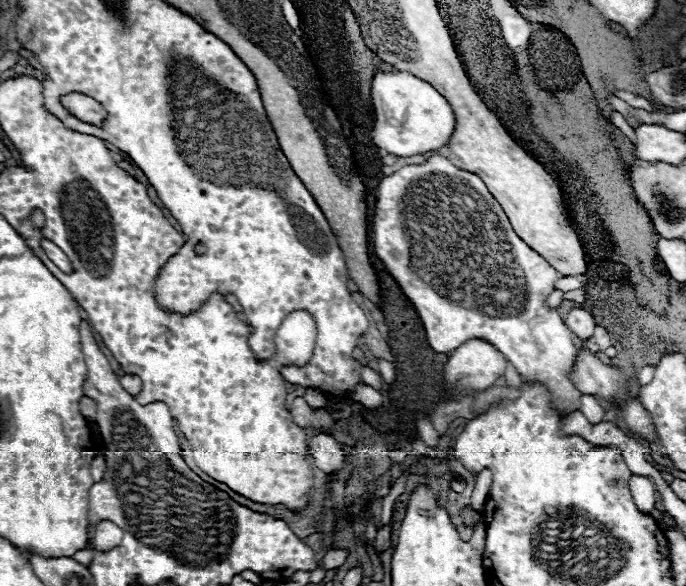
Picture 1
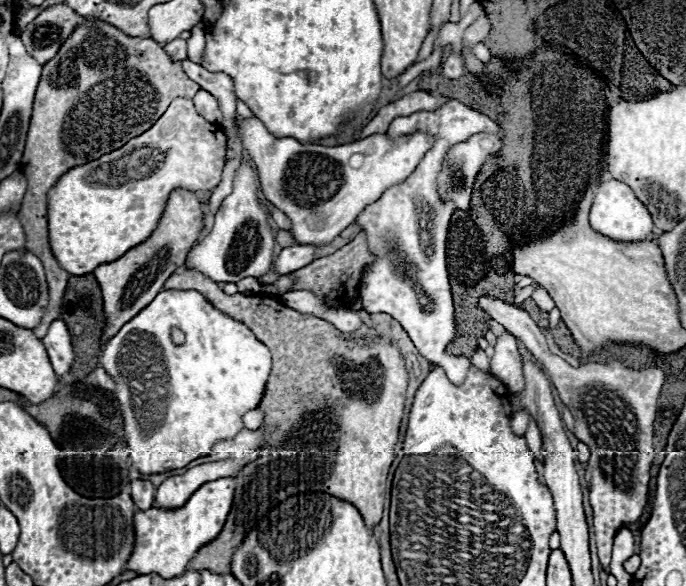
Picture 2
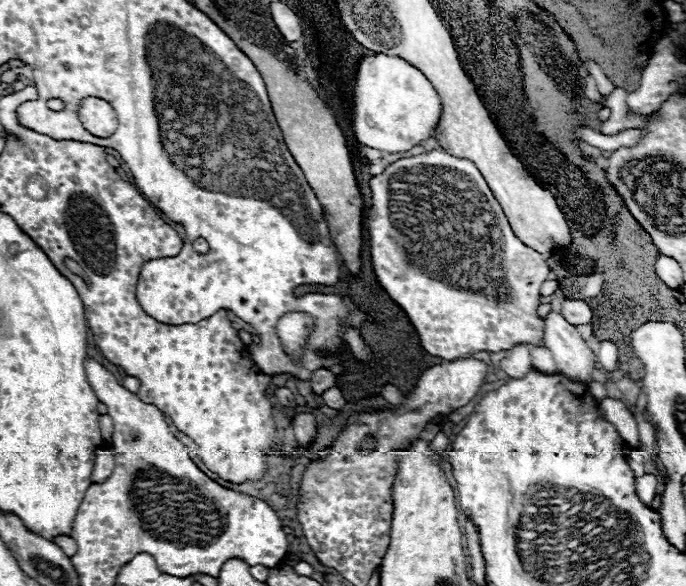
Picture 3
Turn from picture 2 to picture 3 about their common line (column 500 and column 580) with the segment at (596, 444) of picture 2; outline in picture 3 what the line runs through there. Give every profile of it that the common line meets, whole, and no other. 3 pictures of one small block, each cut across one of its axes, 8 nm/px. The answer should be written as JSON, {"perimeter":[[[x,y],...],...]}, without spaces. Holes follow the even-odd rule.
{"perimeter":[[[564,298],[562,302],[562,316],[572,322],[574,326],[578,324],[592,324],[592,308],[582,302],[582,300],[568,300]]]}

